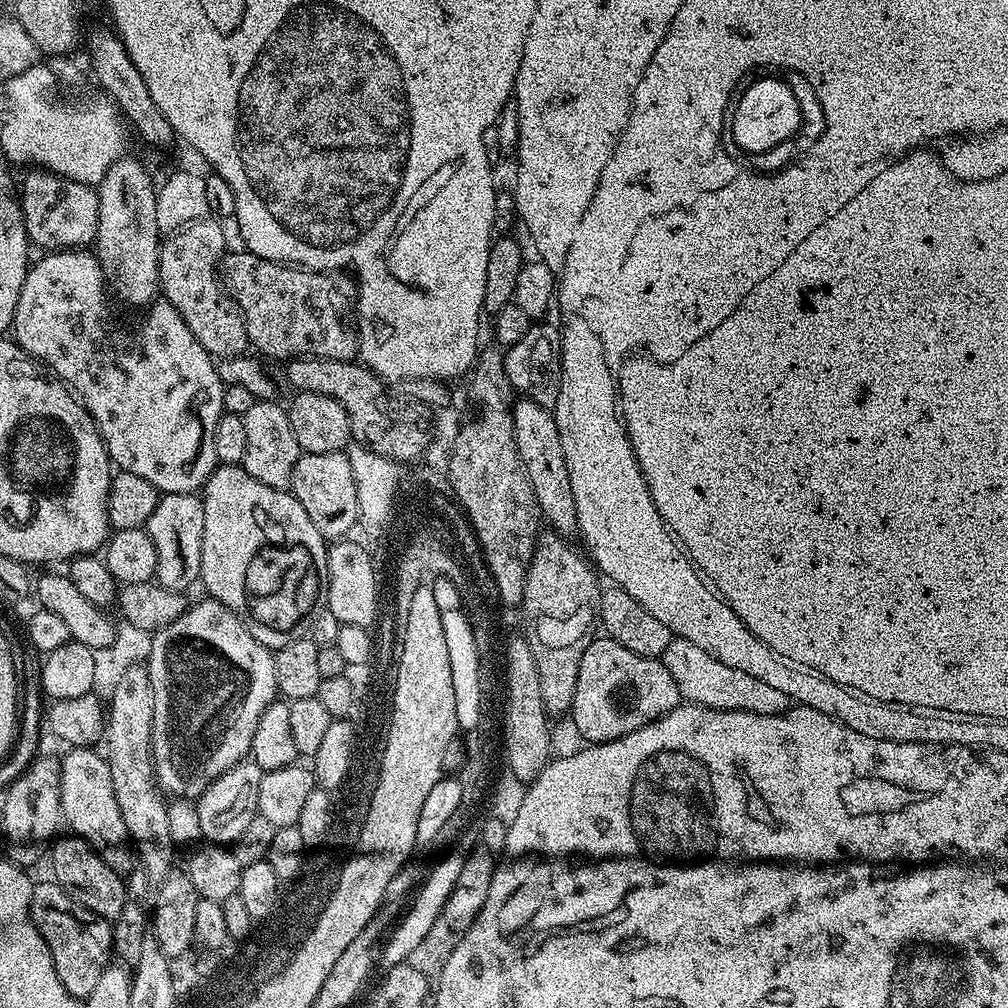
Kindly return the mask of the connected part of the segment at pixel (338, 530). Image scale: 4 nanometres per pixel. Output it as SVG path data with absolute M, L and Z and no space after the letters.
M347 451L331 452L330 454L310 454L305 452L298 458L298 466L294 466L294 478L290 489L296 501L306 510L310 522L318 526L318 534L322 534L325 541L335 542L343 540L349 535L352 527L357 527L360 518L358 506L358 486L354 478L354 470L350 470L350 458Z

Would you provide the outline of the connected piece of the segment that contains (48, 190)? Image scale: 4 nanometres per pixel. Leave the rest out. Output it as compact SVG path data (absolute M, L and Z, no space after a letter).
M28 170L18 199L29 240L49 250L84 250L96 239L98 226L97 189L91 184L74 182L53 172Z

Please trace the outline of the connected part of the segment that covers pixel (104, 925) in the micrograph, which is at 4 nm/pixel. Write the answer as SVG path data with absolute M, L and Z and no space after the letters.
M45 878L41 884L40 881L33 883L30 910L34 926L54 958L54 970L62 986L66 986L71 996L86 998L98 978L102 978L102 970L108 967L114 952L111 923L82 906L82 902L70 898L61 884L51 878Z

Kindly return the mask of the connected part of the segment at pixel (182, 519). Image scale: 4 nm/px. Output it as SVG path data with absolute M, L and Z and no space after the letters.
M165 492L147 525L154 550L158 550L155 583L175 592L184 592L200 578L202 562L202 530L206 530L204 501L196 492Z

